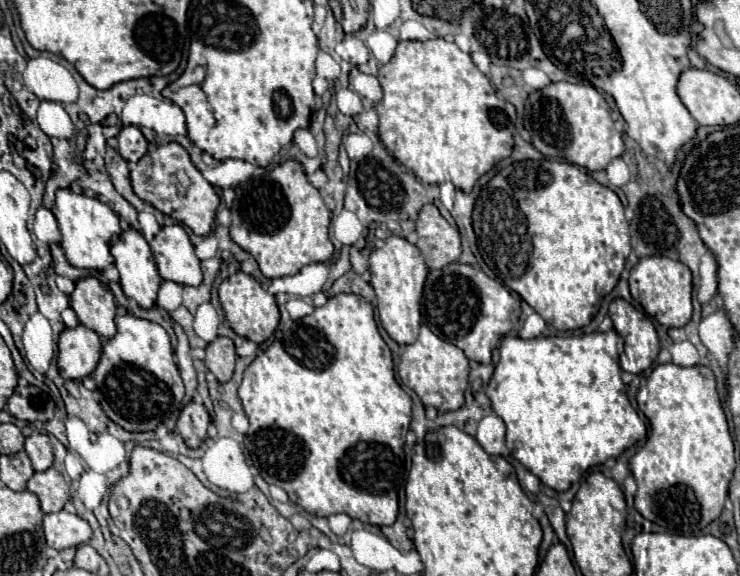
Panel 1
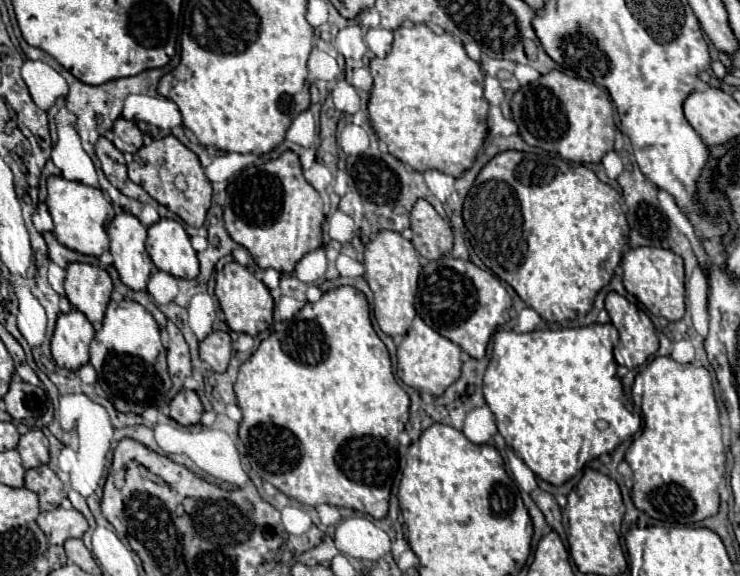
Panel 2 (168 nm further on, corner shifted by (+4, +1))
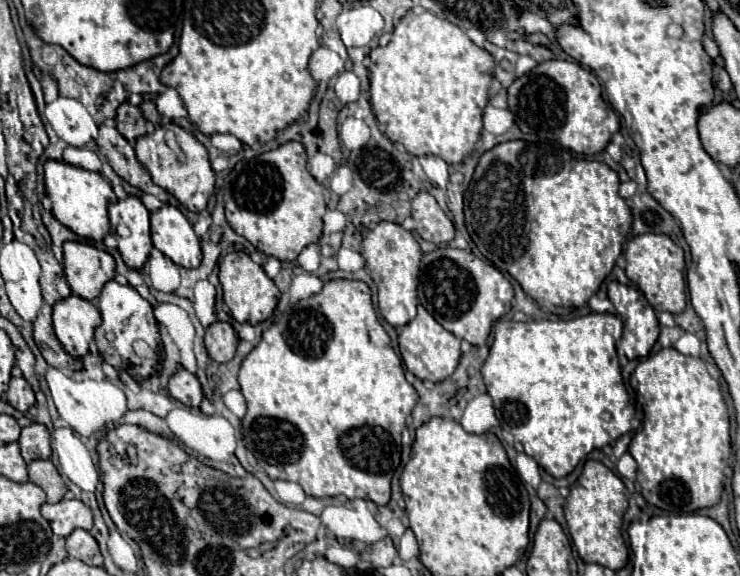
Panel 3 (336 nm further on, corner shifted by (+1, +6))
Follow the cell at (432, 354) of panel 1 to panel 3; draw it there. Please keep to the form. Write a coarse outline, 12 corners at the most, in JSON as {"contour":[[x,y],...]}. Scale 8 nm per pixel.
{"contour":[[423,306],[399,332],[407,370],[431,382],[453,374],[461,340]]}

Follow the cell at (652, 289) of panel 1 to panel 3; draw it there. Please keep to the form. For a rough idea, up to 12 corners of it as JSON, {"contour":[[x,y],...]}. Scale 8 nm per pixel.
{"contour":[[665,234],[625,246],[627,278],[655,310],[683,312],[683,250]]}

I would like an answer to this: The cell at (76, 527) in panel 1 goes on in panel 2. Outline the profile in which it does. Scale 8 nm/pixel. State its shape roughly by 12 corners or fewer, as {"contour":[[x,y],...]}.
{"contour":[[76,509],[40,513],[38,527],[52,545],[82,537],[88,521]]}

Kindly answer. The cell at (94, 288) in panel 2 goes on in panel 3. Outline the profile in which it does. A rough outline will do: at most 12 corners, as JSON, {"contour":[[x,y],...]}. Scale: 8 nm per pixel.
{"contour":[[85,242],[63,244],[71,290],[97,298],[115,276],[113,256]]}

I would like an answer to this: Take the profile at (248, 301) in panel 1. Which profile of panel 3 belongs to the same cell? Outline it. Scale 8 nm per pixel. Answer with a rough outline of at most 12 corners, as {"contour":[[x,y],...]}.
{"contour":[[245,252],[221,260],[219,280],[231,316],[267,320],[281,298]]}

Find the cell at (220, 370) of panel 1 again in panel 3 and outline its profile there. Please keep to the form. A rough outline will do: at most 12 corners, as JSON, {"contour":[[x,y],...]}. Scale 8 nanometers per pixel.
{"contour":[[229,322],[205,330],[205,346],[215,362],[235,356],[239,336]]}

